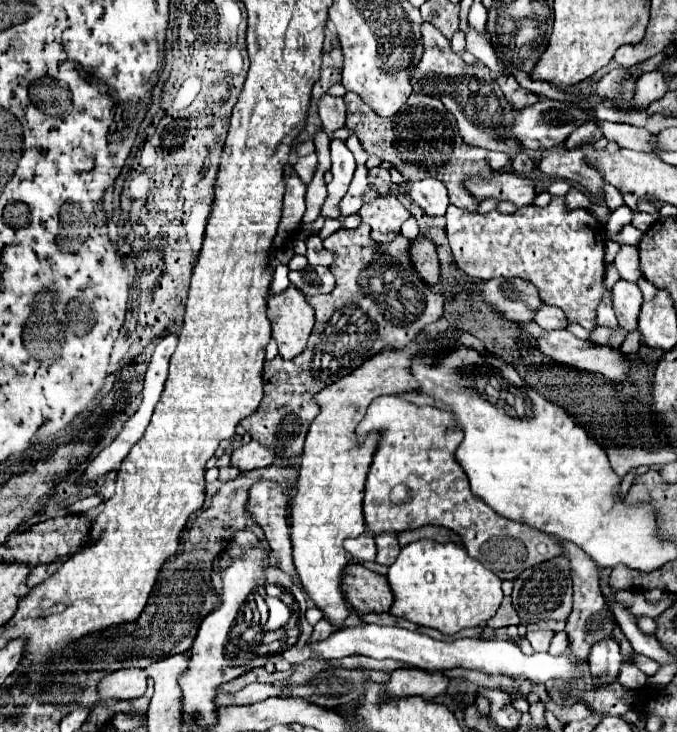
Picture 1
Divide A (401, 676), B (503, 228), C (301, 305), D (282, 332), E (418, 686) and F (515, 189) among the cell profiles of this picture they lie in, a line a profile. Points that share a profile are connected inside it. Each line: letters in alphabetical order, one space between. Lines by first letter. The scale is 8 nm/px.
A E
B
C D
F

